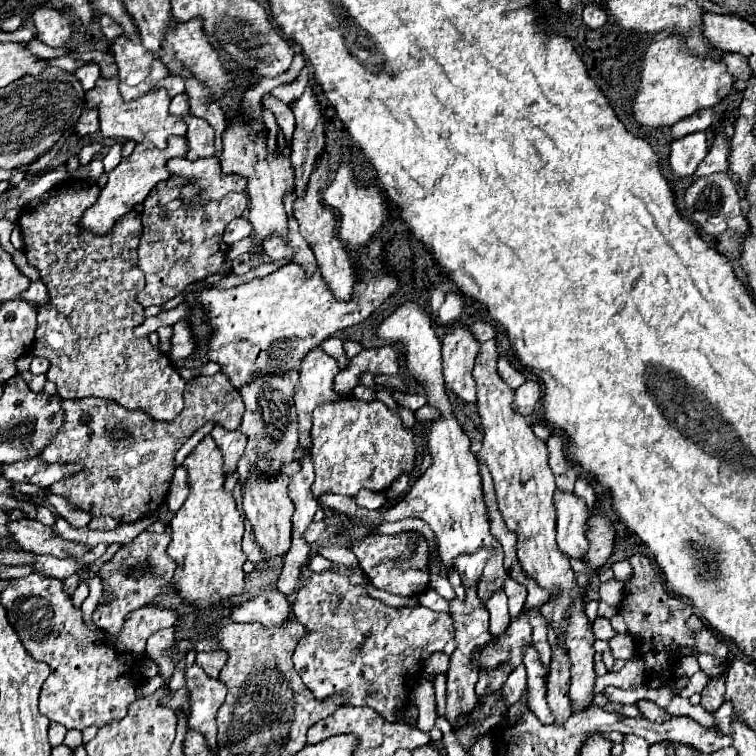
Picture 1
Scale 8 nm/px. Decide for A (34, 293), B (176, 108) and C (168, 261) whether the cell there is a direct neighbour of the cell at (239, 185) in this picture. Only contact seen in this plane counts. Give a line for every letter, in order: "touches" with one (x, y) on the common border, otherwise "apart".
A: apart
B: apart
C: touches (208, 200)

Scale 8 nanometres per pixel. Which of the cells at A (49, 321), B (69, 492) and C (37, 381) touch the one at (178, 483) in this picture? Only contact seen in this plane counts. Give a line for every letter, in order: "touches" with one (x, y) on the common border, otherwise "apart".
A: apart
B: touches (169, 484)
C: apart

